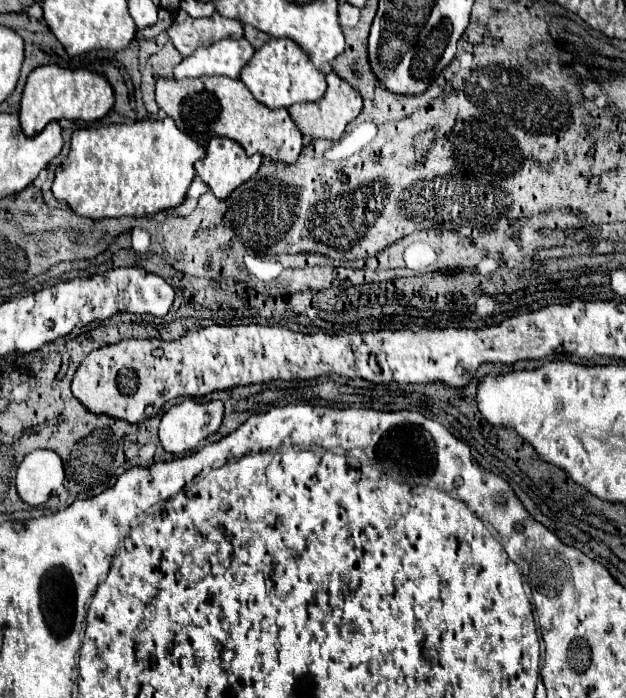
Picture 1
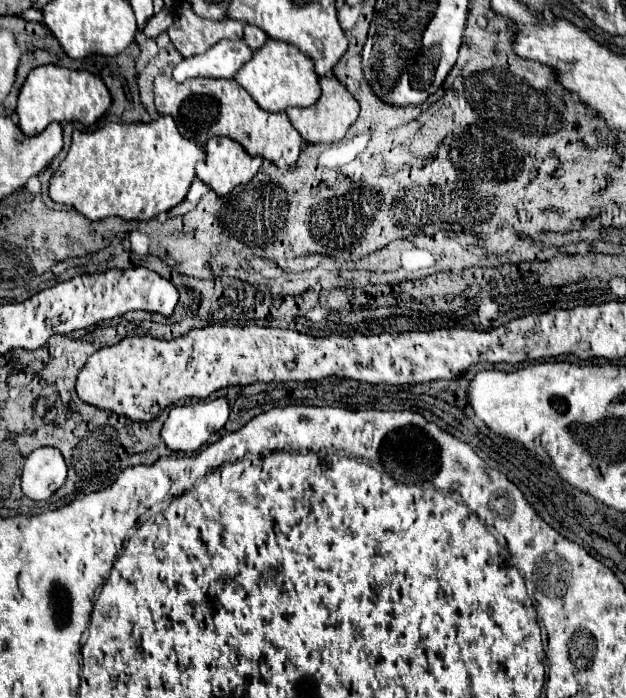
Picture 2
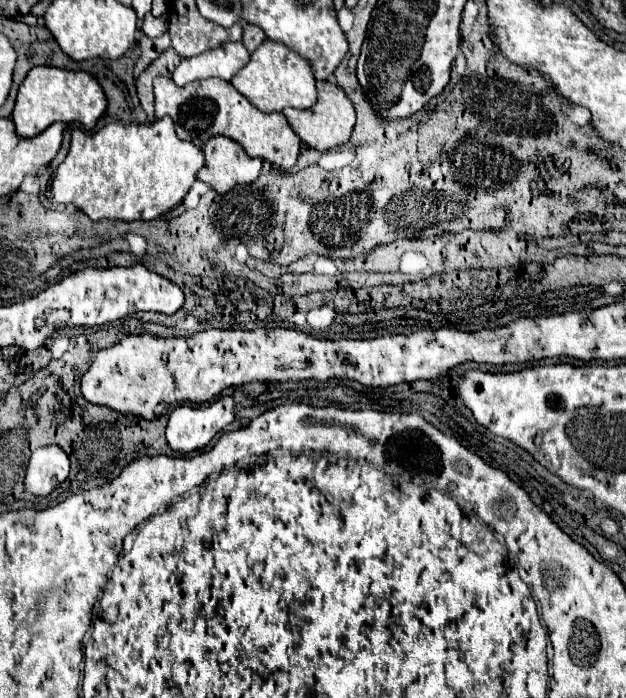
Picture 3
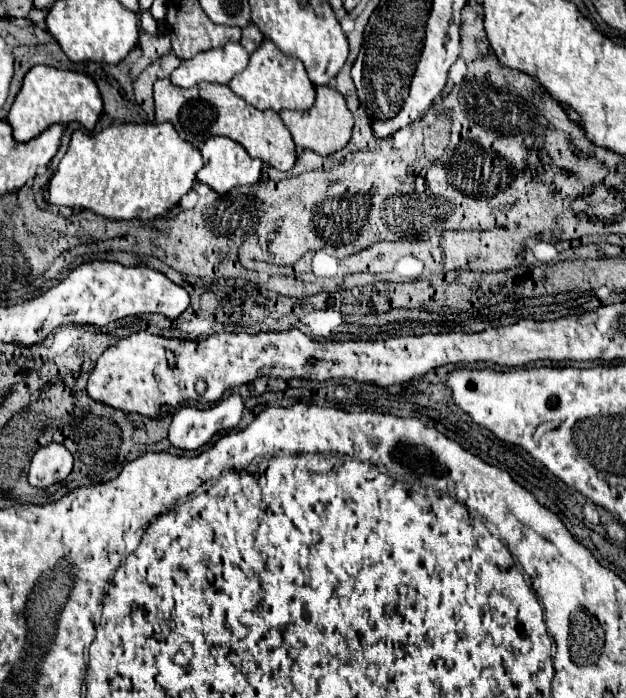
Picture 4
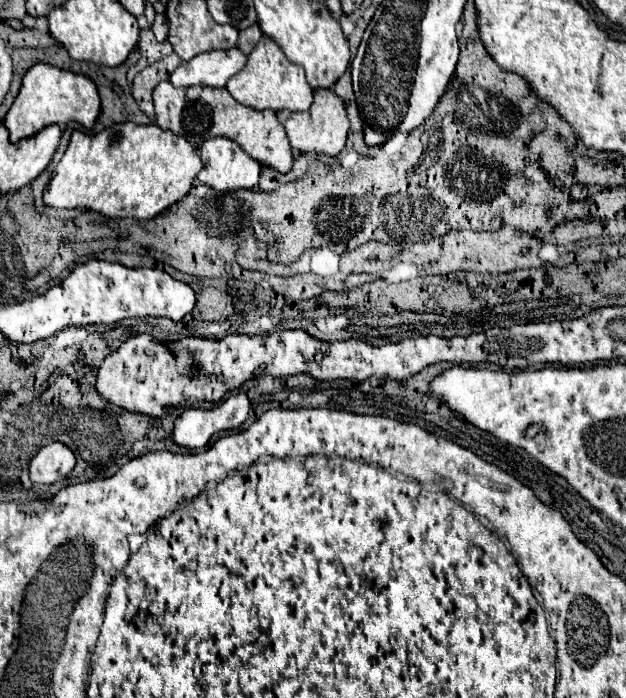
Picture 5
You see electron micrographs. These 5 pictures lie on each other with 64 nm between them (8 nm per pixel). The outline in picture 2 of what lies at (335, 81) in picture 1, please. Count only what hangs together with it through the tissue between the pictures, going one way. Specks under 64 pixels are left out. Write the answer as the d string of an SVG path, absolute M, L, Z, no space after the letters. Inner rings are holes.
M334 76L320 78L322 96L320 100L310 108L286 108L286 114L292 122L292 126L300 132L300 136L310 144L332 144L346 136L352 122L358 118L358 102L352 98L352 94L346 90L344 84L340 84Z

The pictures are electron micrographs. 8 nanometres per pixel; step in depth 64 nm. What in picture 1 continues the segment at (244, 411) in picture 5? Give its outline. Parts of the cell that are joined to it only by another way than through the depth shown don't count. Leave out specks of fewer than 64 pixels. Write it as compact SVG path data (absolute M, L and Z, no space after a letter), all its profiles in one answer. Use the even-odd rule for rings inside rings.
M186 398L162 416L158 430L160 444L170 454L190 452L220 428L222 418L224 404L220 400L198 402L194 398Z

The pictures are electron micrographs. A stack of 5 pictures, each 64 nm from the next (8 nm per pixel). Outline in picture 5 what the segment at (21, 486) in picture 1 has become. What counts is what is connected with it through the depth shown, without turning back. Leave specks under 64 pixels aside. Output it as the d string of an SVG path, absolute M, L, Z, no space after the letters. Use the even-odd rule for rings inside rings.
M52 442L32 458L30 462L30 480L34 484L54 484L56 480L68 476L76 466L74 452L62 444Z

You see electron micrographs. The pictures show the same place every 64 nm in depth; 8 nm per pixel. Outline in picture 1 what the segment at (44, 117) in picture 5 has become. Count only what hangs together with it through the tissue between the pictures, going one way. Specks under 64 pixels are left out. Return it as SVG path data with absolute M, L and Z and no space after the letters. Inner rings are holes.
M40 66L30 72L22 100L20 100L20 124L26 136L36 136L52 120L84 120L94 122L110 112L114 104L114 94L108 80L90 70L70 70L60 66Z

